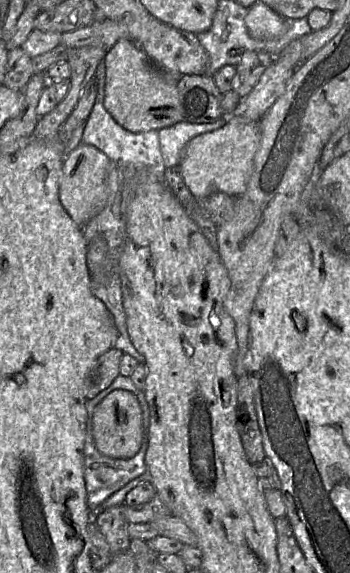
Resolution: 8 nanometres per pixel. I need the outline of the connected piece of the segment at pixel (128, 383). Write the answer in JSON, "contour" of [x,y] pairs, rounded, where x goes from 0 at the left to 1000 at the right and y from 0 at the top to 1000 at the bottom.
{"contour":[[[337,654],[311,675],[289,682],[280,689],[263,696],[246,698],[243,710],[249,717],[249,735],[246,735],[246,763],[240,777],[240,836],[243,852],[249,864],[249,880],[257,892],[269,892],[289,881],[303,871],[309,871],[320,862],[343,855],[363,843],[380,836],[414,829],[420,825],[414,794],[420,787],[420,752],[414,750],[414,759],[409,763],[403,782],[394,791],[371,801],[323,801],[289,792],[271,780],[263,759],[263,740],[266,740],[266,721],[271,710],[320,682],[349,679],[363,681],[374,686],[403,684],[394,682],[389,674],[380,670],[369,658]]]}

